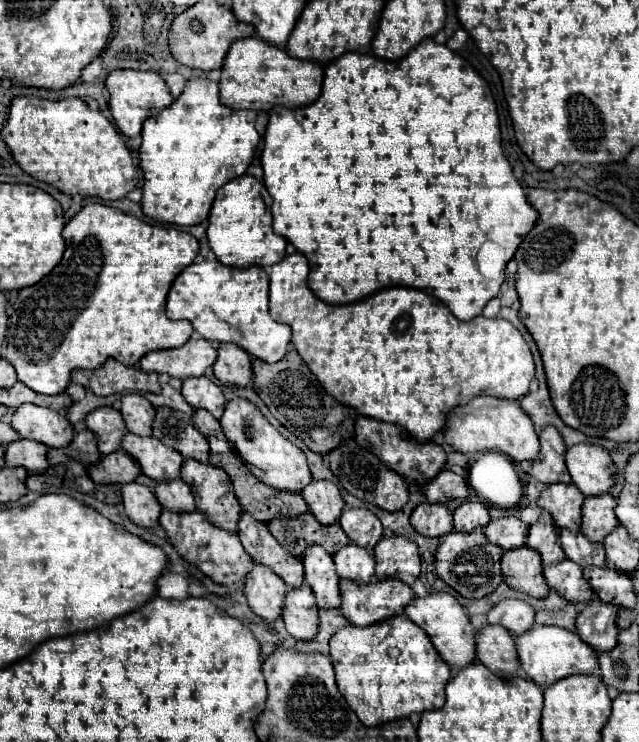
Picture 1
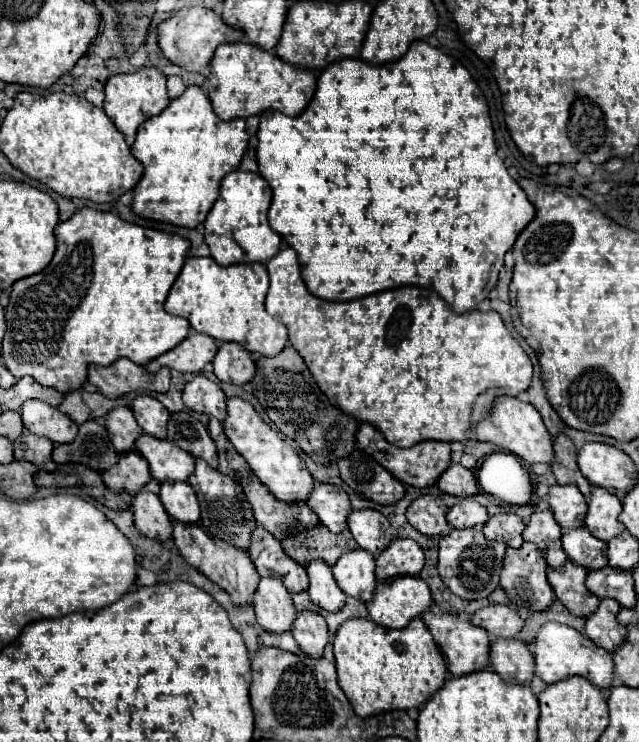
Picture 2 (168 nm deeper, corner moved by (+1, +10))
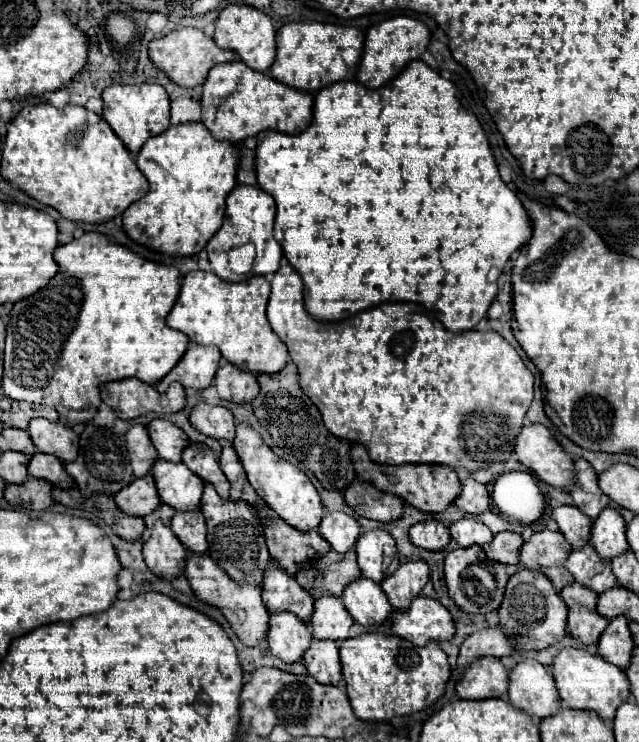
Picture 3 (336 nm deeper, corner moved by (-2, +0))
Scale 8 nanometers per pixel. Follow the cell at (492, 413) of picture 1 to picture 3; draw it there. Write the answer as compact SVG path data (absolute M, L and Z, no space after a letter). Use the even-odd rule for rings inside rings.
M533 424L521 428L515 442L515 454L519 462L545 484L561 490L569 490L569 486L575 484L573 458L563 452L547 426Z

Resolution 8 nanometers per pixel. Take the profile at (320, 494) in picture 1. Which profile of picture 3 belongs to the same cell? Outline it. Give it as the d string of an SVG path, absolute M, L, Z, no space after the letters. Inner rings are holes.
M327 512L317 532L331 544L335 552L341 552L341 554L351 550L357 538L361 536L361 528L357 520L345 512Z

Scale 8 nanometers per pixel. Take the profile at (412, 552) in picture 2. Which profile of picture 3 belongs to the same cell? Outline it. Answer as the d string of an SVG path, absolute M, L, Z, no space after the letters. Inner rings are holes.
M423 560L401 564L399 570L381 582L383 592L387 594L393 610L403 610L411 606L411 600L421 594L423 586L429 580L429 568Z

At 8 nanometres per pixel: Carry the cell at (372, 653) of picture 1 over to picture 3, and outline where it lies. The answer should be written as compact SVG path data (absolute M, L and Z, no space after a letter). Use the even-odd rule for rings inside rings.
M365 632L357 638L347 638L339 652L349 702L361 720L383 722L431 708L445 694L451 678L451 666L439 642L419 648L393 634Z

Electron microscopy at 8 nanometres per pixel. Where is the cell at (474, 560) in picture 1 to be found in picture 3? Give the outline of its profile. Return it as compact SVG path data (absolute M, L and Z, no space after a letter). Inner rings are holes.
M471 546L471 548L457 548L449 552L445 558L445 584L449 596L455 600L455 604L469 612L469 614L487 614L499 608L505 586L509 576L513 576L519 570L519 566L509 566L509 564L499 564L491 562L481 546Z

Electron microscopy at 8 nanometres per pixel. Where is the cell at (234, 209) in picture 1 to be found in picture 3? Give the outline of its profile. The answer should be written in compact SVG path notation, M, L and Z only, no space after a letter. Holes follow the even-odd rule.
M241 184L235 186L231 190L231 194L227 196L223 226L219 228L219 232L207 244L211 270L227 282L241 282L243 276L235 274L229 268L227 252L231 248L247 244L247 242L255 244L255 248L257 248L257 258L255 258L255 266L253 266L251 276L267 276L267 274L273 274L275 270L279 270L283 252L281 252L279 244L273 240L273 222L275 222L275 200L267 192L263 192L259 186L241 186Z

